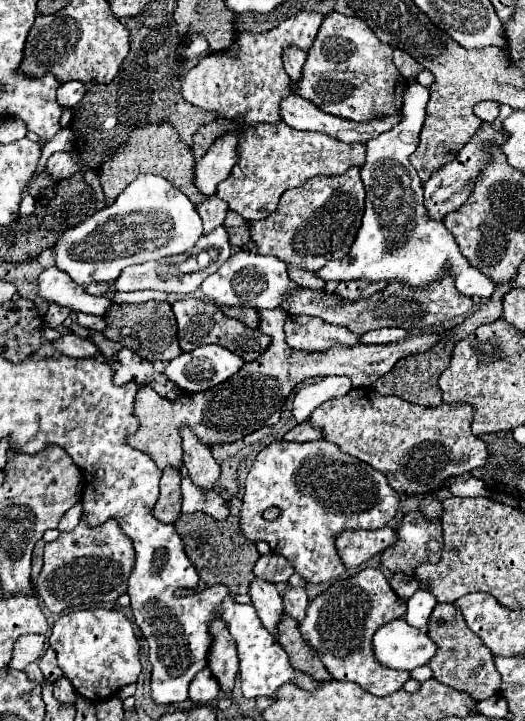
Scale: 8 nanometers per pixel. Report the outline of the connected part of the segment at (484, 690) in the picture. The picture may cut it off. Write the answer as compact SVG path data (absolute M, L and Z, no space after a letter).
M453 603L435 605L427 623L427 635L437 645L437 653L429 661L429 667L439 683L449 685L457 691L465 691L473 695L477 701L489 699L499 693L501 677L499 671L495 669L493 655L489 653L489 649L485 649L485 645L481 645L481 639L467 627L461 611Z

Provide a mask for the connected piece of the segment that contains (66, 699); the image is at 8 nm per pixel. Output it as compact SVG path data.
M59 677L55 683L53 683L53 695L55 695L55 699L59 699L61 703L75 703L75 699L77 699L77 693L75 693L75 689L73 689L73 685L69 683L69 679L67 677Z

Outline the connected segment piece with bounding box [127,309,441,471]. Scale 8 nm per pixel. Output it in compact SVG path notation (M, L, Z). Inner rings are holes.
M265 309L265 311L259 311L259 315L261 315L259 329L271 337L271 343L261 357L245 363L243 369L229 381L223 381L221 385L201 393L181 391L173 401L155 393L151 387L139 389L135 397L135 417L139 421L139 429L137 433L127 435L127 443L147 453L161 471L165 467L173 467L181 471L183 467L181 429L183 427L189 427L191 433L207 447L233 443L265 425L275 425L279 421L285 399L299 383L307 379L329 377L329 375L347 375L353 387L369 387L373 381L385 375L395 365L395 361L415 351L429 349L441 337L441 333L409 335L401 343L389 343L389 345L359 343L355 347L329 349L329 353L321 353L321 357L313 357L313 353L301 353L301 351L289 349L289 345L285 343L283 323L287 319L287 313L283 309L269 309L269 311Z

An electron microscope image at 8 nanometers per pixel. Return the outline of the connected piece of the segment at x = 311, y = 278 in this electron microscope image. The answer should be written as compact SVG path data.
M289 269L289 277L293 277L293 281L297 281L299 287L307 287L307 289L323 289L325 281L317 279L315 273L309 273L305 269Z

